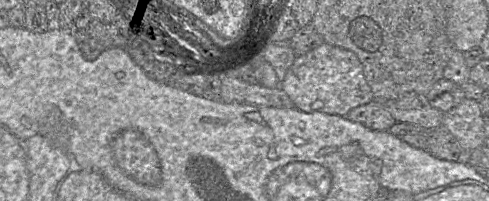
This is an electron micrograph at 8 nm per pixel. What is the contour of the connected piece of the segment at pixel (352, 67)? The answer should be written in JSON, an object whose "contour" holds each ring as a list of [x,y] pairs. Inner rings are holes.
{"contour":[[[325,42],[303,55],[297,55],[280,87],[292,100],[294,108],[303,112],[346,116],[350,110],[374,100],[358,56]]]}

